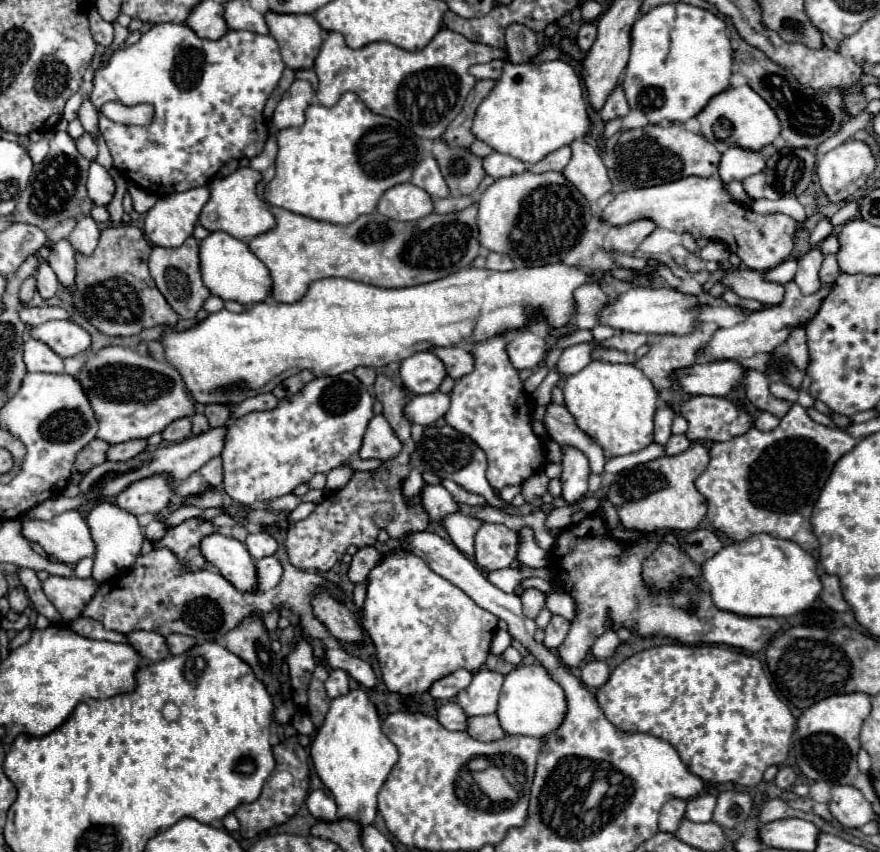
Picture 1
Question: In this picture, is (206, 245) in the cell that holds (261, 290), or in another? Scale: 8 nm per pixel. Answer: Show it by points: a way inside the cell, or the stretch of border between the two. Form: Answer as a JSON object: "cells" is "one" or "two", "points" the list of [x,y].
{"cells":"one","points":[[243,285],[233,271]]}

